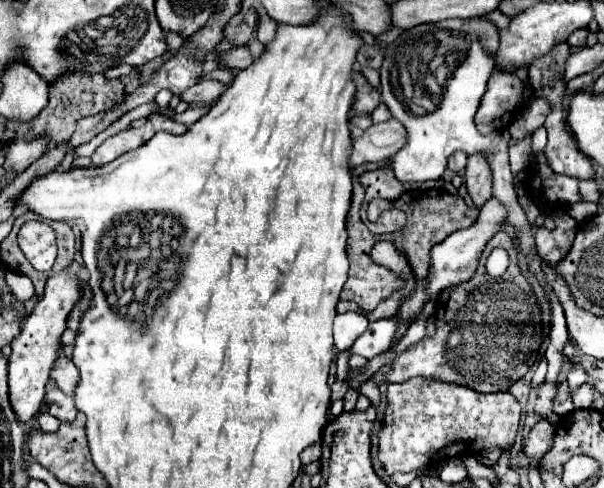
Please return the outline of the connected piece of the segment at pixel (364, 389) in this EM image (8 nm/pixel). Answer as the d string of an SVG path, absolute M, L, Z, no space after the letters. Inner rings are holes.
M372 375L368 381L364 381L360 385L360 393L370 399L370 405L374 409L378 409L378 405L380 405L380 391L378 391L378 385L376 385L376 375Z

